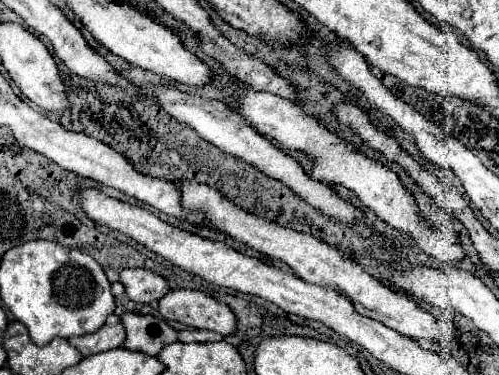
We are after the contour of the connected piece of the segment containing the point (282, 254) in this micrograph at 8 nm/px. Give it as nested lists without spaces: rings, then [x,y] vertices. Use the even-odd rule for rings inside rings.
[[[181,181],[179,185],[181,185],[181,193],[183,193],[181,203],[185,203],[183,207],[203,209],[203,213],[207,215],[207,221],[213,225],[213,229],[223,231],[225,235],[229,235],[241,243],[247,243],[249,247],[261,251],[263,255],[267,255],[271,259],[279,259],[279,261],[287,263],[293,269],[293,273],[307,283],[323,285],[323,287],[331,287],[331,289],[339,291],[353,303],[357,313],[377,319],[377,321],[385,323],[387,327],[401,331],[403,335],[413,337],[413,339],[437,341],[437,337],[441,335],[441,329],[429,311],[421,309],[409,295],[397,293],[397,291],[389,289],[387,285],[383,285],[379,279],[369,275],[359,265],[359,261],[345,259],[343,251],[339,251],[337,247],[331,247],[319,239],[315,239],[313,235],[281,227],[277,223],[271,223],[271,221],[251,215],[247,211],[239,211],[239,207],[235,207],[225,195],[219,195],[219,191],[215,191],[213,187],[207,187],[201,183],[187,183],[187,181]]]

